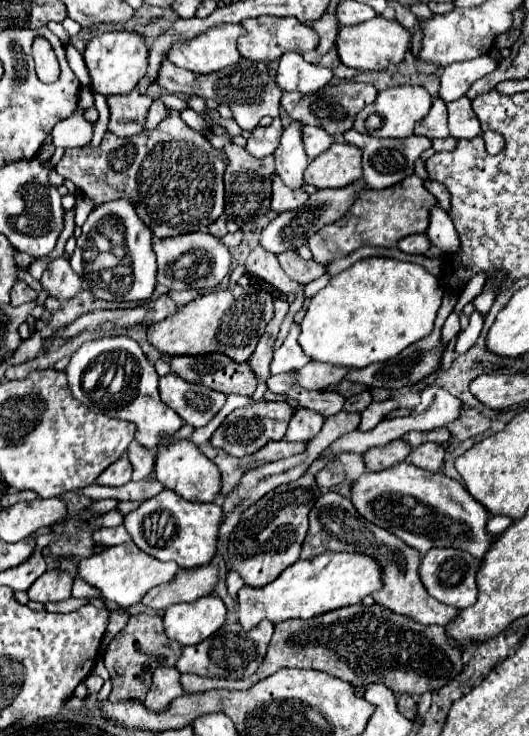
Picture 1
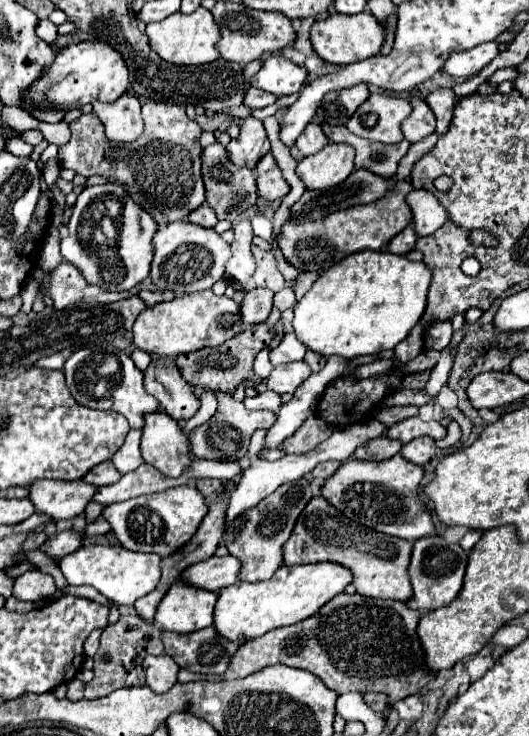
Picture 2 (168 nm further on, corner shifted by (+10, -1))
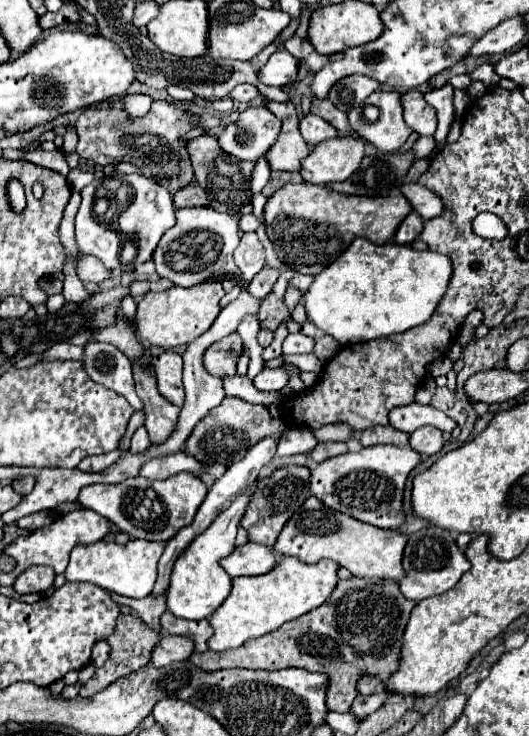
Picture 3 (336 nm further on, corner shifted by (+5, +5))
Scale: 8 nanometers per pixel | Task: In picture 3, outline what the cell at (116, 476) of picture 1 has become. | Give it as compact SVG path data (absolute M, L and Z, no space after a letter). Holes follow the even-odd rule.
M114 450L114 452L108 452L108 454L102 454L102 456L86 456L86 460L82 460L82 464L78 464L78 468L82 472L100 472L104 468L108 468L110 464L114 464L114 460L120 458L120 450Z

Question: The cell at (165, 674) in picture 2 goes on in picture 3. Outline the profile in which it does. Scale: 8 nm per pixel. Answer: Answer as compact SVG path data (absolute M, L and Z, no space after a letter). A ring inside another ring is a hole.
M162 634L162 640L152 650L152 664L156 668L162 668L176 660L188 660L192 652L194 652L194 640L186 640L186 636Z

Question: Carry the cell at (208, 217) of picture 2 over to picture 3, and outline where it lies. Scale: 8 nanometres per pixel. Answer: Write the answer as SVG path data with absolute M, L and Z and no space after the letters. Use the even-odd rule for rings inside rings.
M188 184L186 188L180 188L174 194L176 208L188 208L188 206L206 206L208 198L206 192L198 184Z

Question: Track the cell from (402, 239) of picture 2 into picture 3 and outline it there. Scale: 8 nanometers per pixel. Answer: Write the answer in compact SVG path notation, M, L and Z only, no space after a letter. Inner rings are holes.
M410 212L404 218L404 222L400 224L400 228L398 228L396 236L394 236L394 242L398 242L398 244L412 244L420 236L422 228L424 228L424 220L416 212Z

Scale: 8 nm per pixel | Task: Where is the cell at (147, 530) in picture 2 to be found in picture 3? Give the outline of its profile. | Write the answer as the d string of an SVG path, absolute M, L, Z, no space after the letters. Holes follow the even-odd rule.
M178 472L164 480L134 476L122 484L90 484L82 488L78 502L112 520L130 538L168 542L180 528L194 520L196 510L204 502L206 494L208 488L198 476L190 472Z

